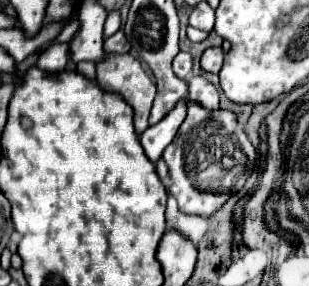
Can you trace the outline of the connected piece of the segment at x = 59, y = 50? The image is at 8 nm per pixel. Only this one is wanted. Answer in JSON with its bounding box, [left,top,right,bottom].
[39,44,67,74]

